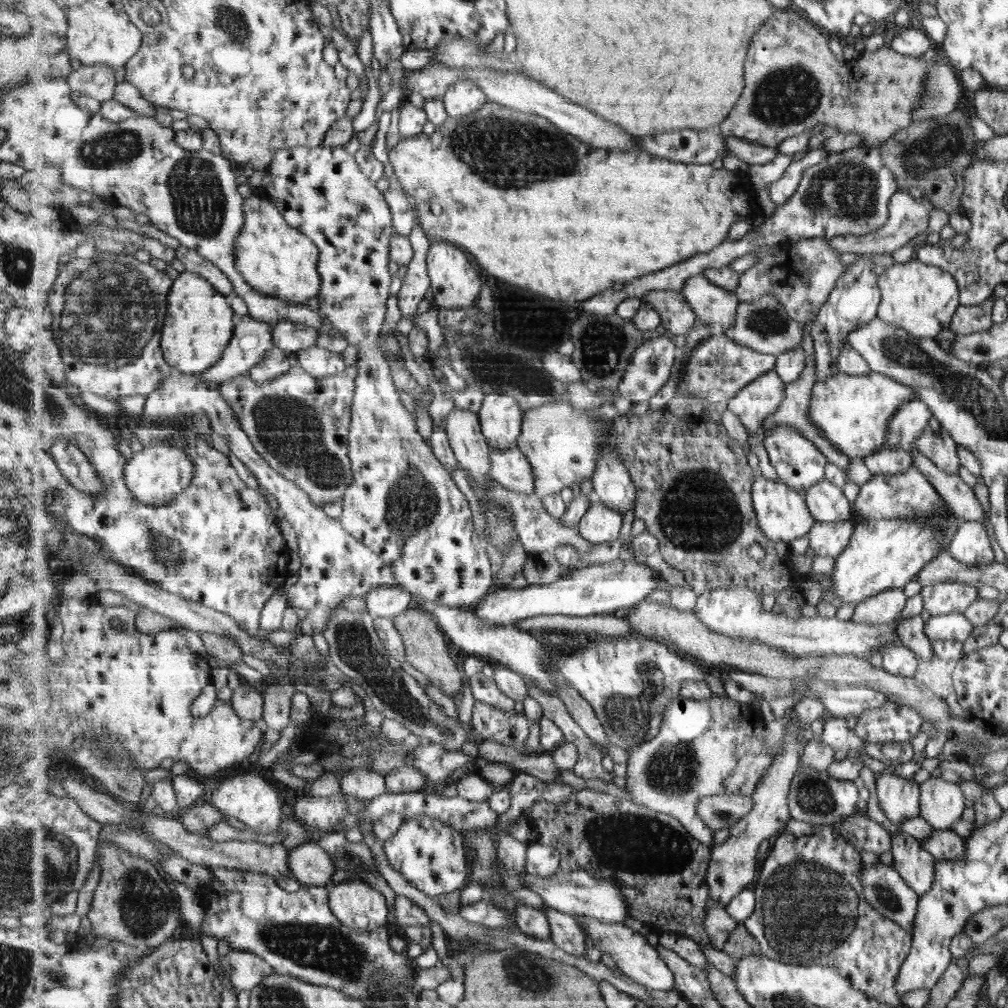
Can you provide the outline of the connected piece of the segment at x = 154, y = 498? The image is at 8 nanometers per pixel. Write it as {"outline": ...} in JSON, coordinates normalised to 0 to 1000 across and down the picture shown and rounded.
{"outline":[[[155,437],[144,439],[142,446],[125,456],[123,475],[133,494],[148,502],[162,502],[188,484],[193,468],[190,454],[188,454],[184,444],[175,445]]]}

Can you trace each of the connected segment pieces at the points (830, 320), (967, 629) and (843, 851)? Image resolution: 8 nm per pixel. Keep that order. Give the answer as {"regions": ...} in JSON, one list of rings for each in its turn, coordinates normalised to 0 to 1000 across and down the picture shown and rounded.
{"regions":[[[[852,257],[840,264],[840,269],[830,280],[830,285],[822,294],[822,299],[813,308],[811,317],[806,321],[805,333],[807,333],[810,346],[812,379],[818,379],[832,369],[834,346],[841,341],[842,332],[858,324],[861,319],[870,316],[873,288],[871,274],[866,270],[867,263],[862,261],[862,258]]],[[[941,608],[922,612],[917,618],[917,630],[922,637],[949,635],[955,639],[962,632],[964,622],[954,608]]],[[[813,818],[810,819],[807,828],[796,828],[795,830],[785,826],[774,826],[767,832],[762,843],[762,850],[758,853],[754,863],[753,872],[746,880],[750,885],[751,900],[747,904],[746,909],[738,916],[745,924],[745,927],[751,930],[756,938],[756,945],[764,948],[767,952],[795,958],[807,958],[812,954],[821,956],[826,962],[833,963],[840,970],[844,970],[845,978],[848,978],[850,982],[856,982],[864,990],[871,991],[882,998],[893,999],[895,992],[889,985],[888,976],[889,970],[892,968],[893,958],[898,954],[905,937],[904,926],[896,923],[889,915],[874,909],[870,902],[858,893],[856,887],[857,880],[854,877],[855,863],[857,863],[857,858],[856,853],[854,853],[854,845],[845,835],[838,832],[838,829],[834,828],[834,823],[832,823],[831,819]]]]}

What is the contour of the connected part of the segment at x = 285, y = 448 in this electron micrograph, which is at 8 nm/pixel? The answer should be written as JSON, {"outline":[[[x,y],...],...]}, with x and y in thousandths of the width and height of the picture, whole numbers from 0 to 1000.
{"outline":[[[355,359],[345,363],[336,372],[328,372],[322,375],[313,375],[309,370],[304,368],[301,364],[295,362],[290,364],[287,369],[284,369],[277,377],[265,378],[264,380],[255,379],[251,377],[248,372],[236,373],[229,378],[218,380],[218,390],[231,408],[237,414],[236,419],[239,425],[246,430],[249,438],[252,440],[253,446],[268,458],[272,465],[291,478],[294,478],[303,488],[310,494],[310,497],[314,501],[321,502],[328,500],[328,498],[342,498],[342,489],[345,485],[344,482],[350,478],[350,468],[348,468],[348,455],[346,454],[346,439],[347,439],[347,427],[350,417],[350,405],[353,397],[353,375],[356,374]]]}

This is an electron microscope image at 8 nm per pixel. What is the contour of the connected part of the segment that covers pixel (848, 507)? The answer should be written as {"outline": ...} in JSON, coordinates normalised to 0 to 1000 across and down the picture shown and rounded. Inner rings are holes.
{"outline":[[[820,475],[806,482],[799,490],[810,518],[826,519],[843,516],[847,502],[836,490],[836,484]]]}

